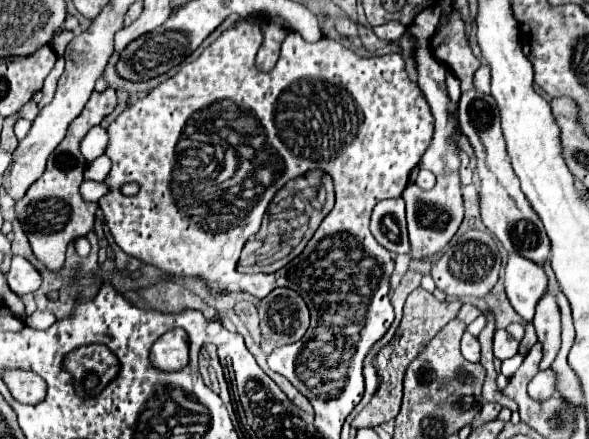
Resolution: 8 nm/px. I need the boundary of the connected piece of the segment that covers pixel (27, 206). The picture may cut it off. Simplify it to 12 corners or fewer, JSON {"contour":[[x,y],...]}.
{"contour":[[92,92],[44,174],[16,202],[34,256],[60,270],[66,246],[92,230],[78,144],[116,106]]}

